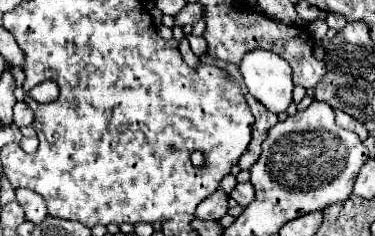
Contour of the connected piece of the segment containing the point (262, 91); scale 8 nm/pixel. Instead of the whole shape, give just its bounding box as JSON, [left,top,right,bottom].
[240,49,292,113]

